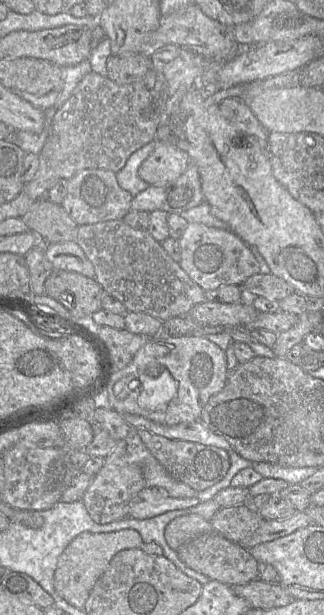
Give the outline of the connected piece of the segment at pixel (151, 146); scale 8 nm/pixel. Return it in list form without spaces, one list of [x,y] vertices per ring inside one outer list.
[[[155,139],[135,151],[127,160],[125,166],[116,173],[119,186],[133,197],[147,189],[150,185],[138,175],[140,165],[154,151],[158,141]]]

